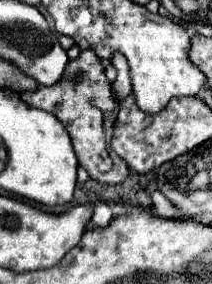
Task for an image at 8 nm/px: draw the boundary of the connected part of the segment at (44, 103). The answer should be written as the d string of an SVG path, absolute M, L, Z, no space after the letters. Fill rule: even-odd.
M85 49L79 53L77 59L67 63L61 81L57 81L51 87L37 87L35 91L21 93L21 99L27 105L53 113L65 125L65 129L73 141L73 151L77 155L77 161L89 175L107 173L113 165L111 157L107 153L107 143L105 143L105 133L103 133L103 113L101 113L101 109L97 109L91 103L91 97L89 97L89 95L95 95L99 85L105 85L105 83L109 85L109 79L105 77L99 57L95 55L93 49ZM79 71L83 71L83 79L79 83L73 83L73 77Z

